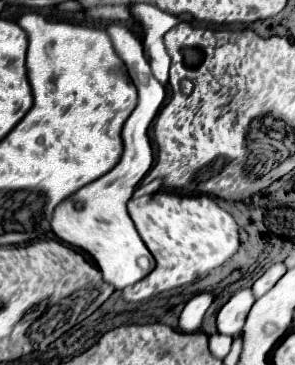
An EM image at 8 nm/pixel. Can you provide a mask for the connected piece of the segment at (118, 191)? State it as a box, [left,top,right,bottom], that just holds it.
[51,23,165,289]

